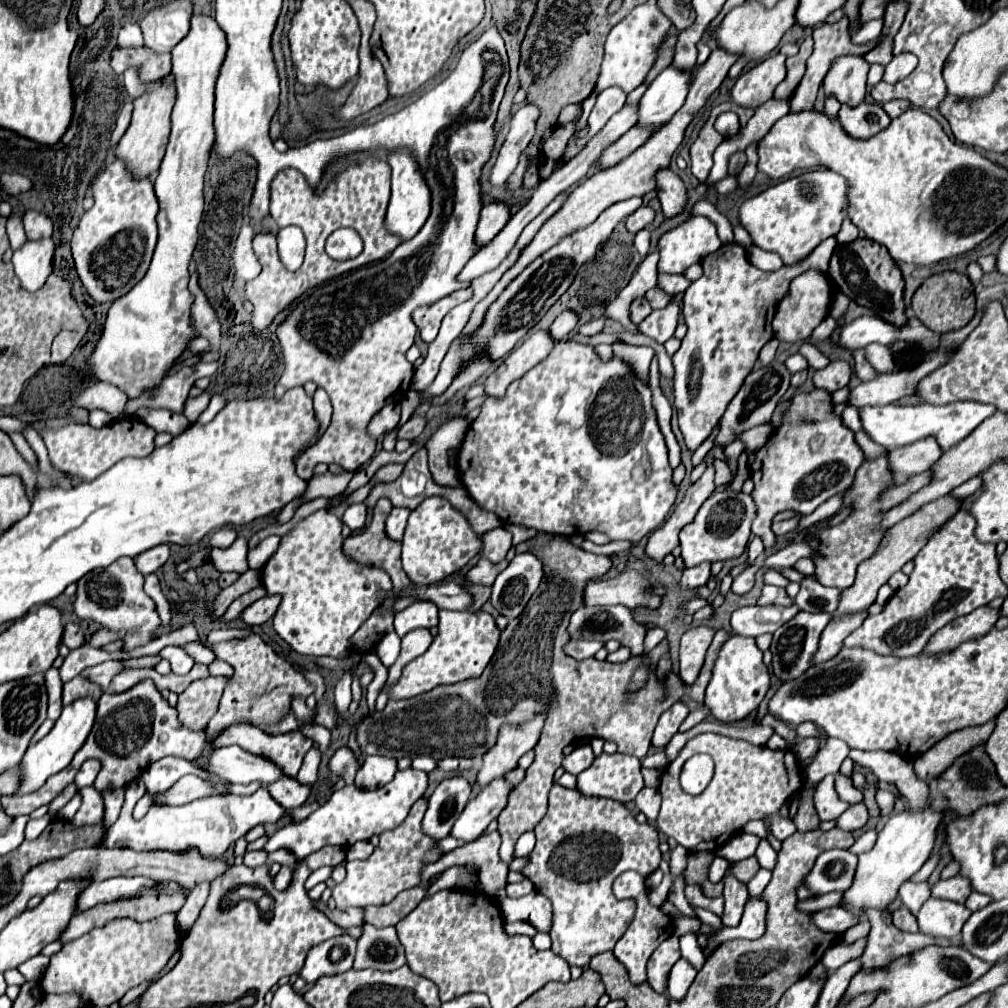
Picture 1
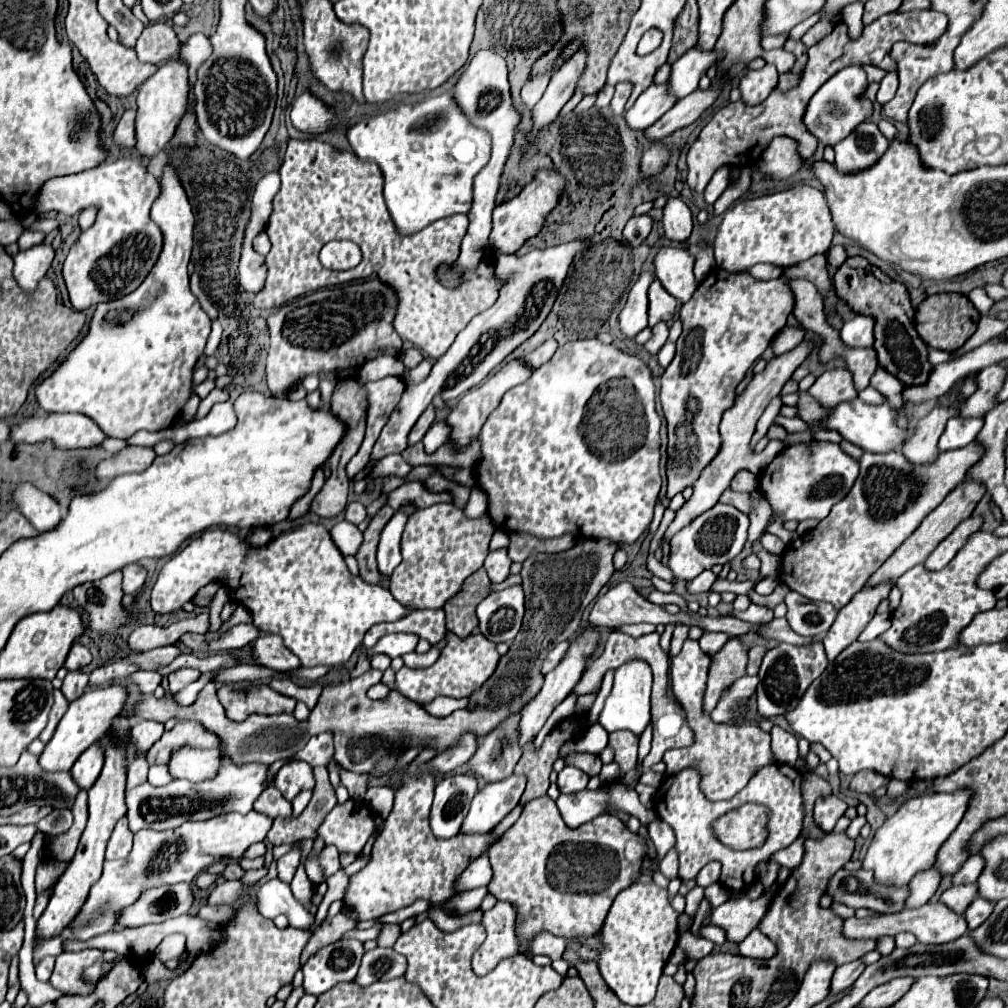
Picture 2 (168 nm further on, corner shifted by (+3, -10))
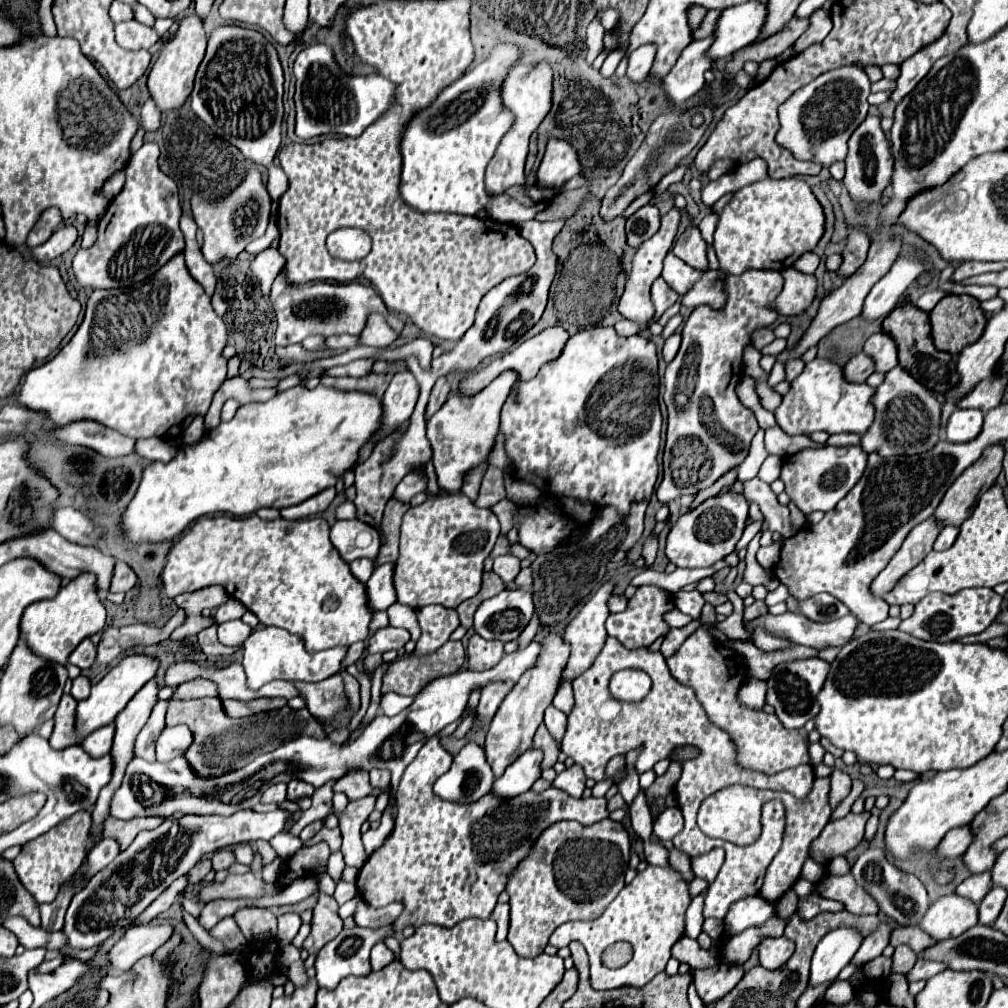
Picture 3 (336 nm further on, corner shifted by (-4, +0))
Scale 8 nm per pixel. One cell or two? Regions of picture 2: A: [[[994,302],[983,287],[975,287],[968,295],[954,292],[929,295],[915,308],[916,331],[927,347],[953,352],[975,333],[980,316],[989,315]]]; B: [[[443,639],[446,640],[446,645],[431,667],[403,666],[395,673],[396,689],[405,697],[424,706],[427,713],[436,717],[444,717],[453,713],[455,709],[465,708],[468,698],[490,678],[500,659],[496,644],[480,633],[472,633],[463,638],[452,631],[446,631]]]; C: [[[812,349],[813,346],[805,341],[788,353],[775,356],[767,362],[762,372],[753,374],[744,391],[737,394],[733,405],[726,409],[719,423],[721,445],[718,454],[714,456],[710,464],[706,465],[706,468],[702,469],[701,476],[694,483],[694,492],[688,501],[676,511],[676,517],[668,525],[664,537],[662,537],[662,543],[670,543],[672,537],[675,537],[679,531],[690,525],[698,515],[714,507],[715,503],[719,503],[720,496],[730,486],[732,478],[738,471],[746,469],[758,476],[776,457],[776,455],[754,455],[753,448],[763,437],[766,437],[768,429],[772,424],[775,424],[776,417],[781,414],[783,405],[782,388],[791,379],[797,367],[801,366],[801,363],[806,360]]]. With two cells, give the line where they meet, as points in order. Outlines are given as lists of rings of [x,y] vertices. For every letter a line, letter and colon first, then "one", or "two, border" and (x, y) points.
A: two, border (967, 295), (967, 298), (981, 315)
B: two, border (467, 698), (439, 695), (423, 705)
C: two, border (780, 396), (775, 397), (765, 407), (757, 420), (749, 442), (752, 448)

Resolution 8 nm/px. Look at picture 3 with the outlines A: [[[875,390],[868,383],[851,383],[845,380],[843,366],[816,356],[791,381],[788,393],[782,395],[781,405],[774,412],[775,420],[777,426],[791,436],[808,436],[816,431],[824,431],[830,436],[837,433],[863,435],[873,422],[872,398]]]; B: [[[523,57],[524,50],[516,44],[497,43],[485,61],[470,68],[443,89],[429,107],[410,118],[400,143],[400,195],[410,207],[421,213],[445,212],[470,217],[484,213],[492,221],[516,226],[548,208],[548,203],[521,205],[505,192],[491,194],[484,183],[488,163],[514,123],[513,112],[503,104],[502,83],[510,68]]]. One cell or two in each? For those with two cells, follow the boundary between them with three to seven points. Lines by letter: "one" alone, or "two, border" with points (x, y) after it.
A: one
B: one

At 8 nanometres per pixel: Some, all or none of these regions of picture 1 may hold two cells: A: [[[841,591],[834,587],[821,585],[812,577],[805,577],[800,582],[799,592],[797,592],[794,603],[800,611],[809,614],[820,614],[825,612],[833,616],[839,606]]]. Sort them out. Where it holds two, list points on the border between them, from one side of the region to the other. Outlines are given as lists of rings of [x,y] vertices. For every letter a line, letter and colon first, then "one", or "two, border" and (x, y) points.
A: one

